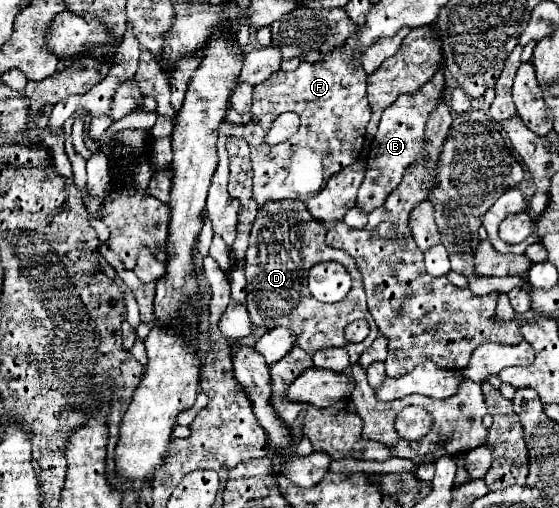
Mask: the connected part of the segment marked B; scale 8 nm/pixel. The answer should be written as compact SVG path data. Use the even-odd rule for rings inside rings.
M443 70L437 72L429 82L425 82L415 94L401 94L381 116L379 130L371 142L369 150L369 160L367 160L367 170L365 178L359 186L357 194L357 206L363 212L371 212L379 208L385 198L397 188L397 184L403 178L403 170L423 154L423 128L425 120L431 114L431 110L437 106L437 100L445 88L445 76Z

